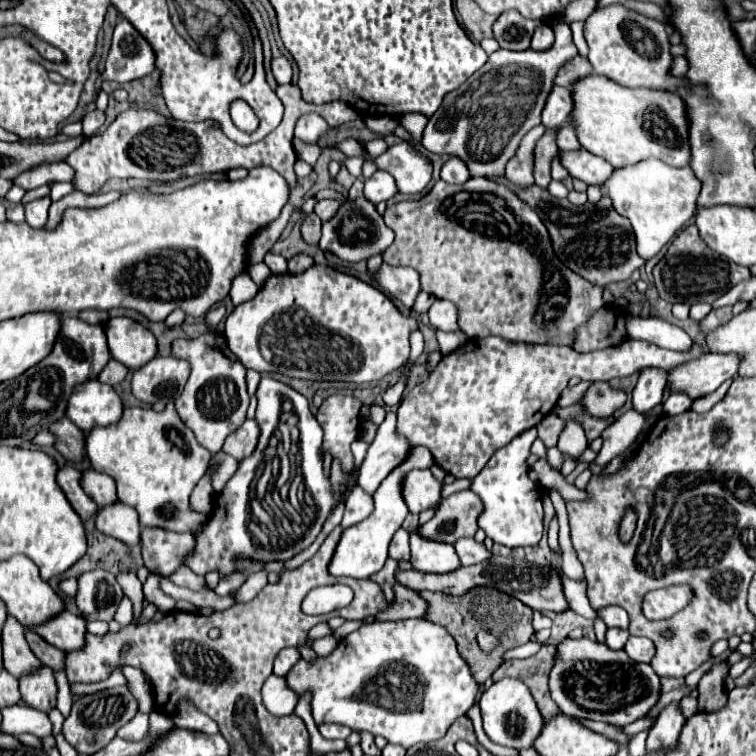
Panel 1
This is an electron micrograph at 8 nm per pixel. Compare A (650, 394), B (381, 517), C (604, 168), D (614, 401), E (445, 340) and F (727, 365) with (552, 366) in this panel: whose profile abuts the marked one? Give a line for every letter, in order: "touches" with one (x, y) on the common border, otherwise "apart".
A: touches (656, 366)
B: touches (427, 449)
C: apart
D: touches (601, 381)
E: touches (457, 348)
F: touches (686, 361)

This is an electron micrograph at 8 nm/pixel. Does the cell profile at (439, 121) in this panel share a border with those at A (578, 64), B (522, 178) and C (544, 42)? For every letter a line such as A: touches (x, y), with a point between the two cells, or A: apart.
A: touches (562, 67)
B: touches (518, 147)
C: touches (551, 44)

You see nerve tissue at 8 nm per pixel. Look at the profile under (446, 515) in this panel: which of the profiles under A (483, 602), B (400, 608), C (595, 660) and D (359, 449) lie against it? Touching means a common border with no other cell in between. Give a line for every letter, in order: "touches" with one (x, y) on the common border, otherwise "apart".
A: apart
B: apart
C: apart
D: apart

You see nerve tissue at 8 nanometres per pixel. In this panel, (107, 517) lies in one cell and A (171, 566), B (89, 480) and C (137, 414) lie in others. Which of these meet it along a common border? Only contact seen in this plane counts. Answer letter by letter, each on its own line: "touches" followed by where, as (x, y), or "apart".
A: touches (140, 537)
B: touches (108, 504)
C: touches (135, 511)

